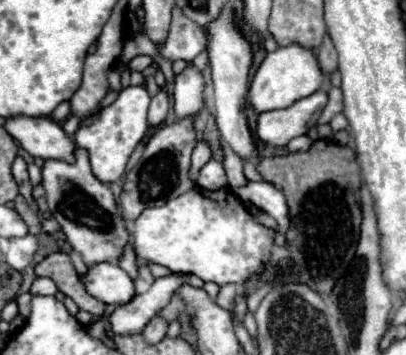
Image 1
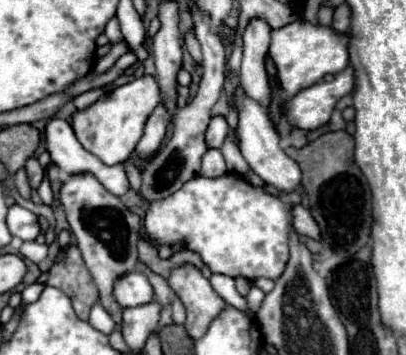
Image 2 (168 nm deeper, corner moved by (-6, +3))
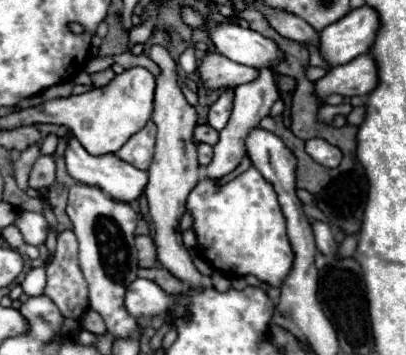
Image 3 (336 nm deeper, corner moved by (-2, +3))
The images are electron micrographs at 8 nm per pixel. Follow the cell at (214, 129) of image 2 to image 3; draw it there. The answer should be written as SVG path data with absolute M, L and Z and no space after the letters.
M227 87L209 109L209 125L215 127L217 131L221 131L229 121L231 107L233 107L233 91L235 91L235 87Z

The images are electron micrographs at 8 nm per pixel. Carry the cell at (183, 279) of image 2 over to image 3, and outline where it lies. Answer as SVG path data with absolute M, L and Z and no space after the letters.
M153 45L149 51L149 57L161 67L161 75L157 77L157 89L155 89L155 109L153 109L153 123L157 125L157 143L155 143L155 157L149 167L149 185L147 185L147 201L149 201L149 213L155 223L155 245L157 245L157 259L159 263L169 269L175 277L189 283L191 287L199 287L201 273L195 269L189 251L185 249L181 241L179 221L185 213L187 195L199 181L199 163L197 163L197 145L193 139L193 129L197 125L197 113L195 107L191 107L177 83L177 65L171 57L171 53L161 47Z

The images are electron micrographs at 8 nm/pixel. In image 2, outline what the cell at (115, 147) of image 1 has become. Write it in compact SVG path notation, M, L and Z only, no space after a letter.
M143 75L127 85L117 87L115 91L111 91L109 95L105 95L97 103L93 103L89 109L77 111L73 117L75 135L77 135L79 143L89 153L99 157L105 165L119 165L119 163L127 161L131 157L131 153L135 151L135 147L143 135L145 121L151 115L151 111L159 105L159 101L161 101L161 89L159 89L157 81L151 75Z

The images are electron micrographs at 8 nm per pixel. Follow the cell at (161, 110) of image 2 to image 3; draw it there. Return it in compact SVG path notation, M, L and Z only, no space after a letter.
M147 123L139 133L135 133L115 155L125 161L131 163L139 169L147 169L151 165L153 159L153 147L155 147L155 123Z

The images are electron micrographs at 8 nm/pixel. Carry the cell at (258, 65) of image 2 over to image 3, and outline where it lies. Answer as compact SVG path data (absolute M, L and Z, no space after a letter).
M259 69L261 75L259 79L255 79L255 83L245 83L245 85L239 85L235 89L235 103L233 103L233 113L231 113L231 119L227 123L227 127L221 131L221 139L219 143L215 145L215 155L211 159L211 163L207 167L203 167L203 177L209 177L213 181L221 179L223 175L231 173L243 159L245 155L245 137L249 135L251 129L257 127L257 123L269 115L273 103L277 101L279 93L277 93L277 87L275 87L275 81L273 81L273 75L271 75L271 69Z

